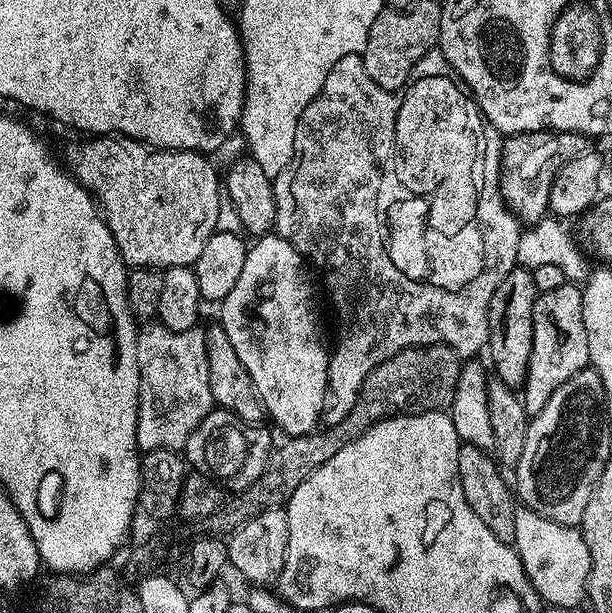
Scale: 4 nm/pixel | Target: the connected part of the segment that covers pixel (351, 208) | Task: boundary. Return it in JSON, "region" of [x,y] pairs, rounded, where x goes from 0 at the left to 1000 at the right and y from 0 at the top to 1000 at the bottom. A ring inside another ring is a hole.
{"region":[[[716,80],[703,82],[696,86],[696,93],[690,93],[690,100],[683,100],[683,106],[676,106],[673,124],[652,148],[632,148],[611,139],[611,132],[605,132],[605,119],[598,119],[595,111],[593,88],[559,93],[559,100],[551,100],[546,113],[539,113],[539,119],[533,119],[533,132],[526,139],[520,158],[513,158],[513,165],[507,165],[507,171],[500,171],[493,191],[487,191],[487,210],[480,217],[480,256],[474,263],[474,269],[467,269],[467,276],[461,276],[458,287],[448,294],[451,307],[449,382],[474,393],[474,400],[480,400],[480,406],[490,403],[492,409],[502,409],[516,423],[518,429],[531,427],[542,442],[541,465],[549,475],[549,483],[542,486],[541,493],[549,501],[551,511],[556,512],[556,548],[549,553],[549,568],[546,564],[541,568],[536,582],[536,644],[529,651],[526,679],[531,692],[541,693],[559,687],[559,680],[565,680],[565,674],[572,674],[572,667],[578,667],[578,654],[585,654],[592,622],[598,622],[605,607],[618,595],[624,595],[624,589],[644,582],[667,566],[725,561],[739,566],[753,587],[763,589],[783,581],[783,573],[789,574],[797,564],[797,545],[801,543],[797,506],[801,491],[807,485],[807,471],[814,471],[814,465],[824,457],[827,445],[833,445],[846,434],[843,414],[853,365],[835,344],[820,343],[819,333],[814,330],[814,279],[809,271],[799,272],[801,237],[784,240],[784,259],[775,269],[771,282],[735,282],[729,289],[699,289],[699,308],[693,308],[693,312],[690,312],[690,305],[693,305],[690,295],[680,302],[683,308],[673,308],[650,289],[650,269],[647,269],[647,240],[654,243],[650,230],[657,230],[657,237],[667,237],[667,217],[670,220],[680,217],[683,201],[696,201],[693,194],[699,194],[699,175],[693,175],[693,168],[699,171],[699,165],[686,162],[693,152],[686,152],[690,145],[683,145],[683,142],[693,129],[699,129],[699,122],[729,116],[730,103],[729,93]]]}

